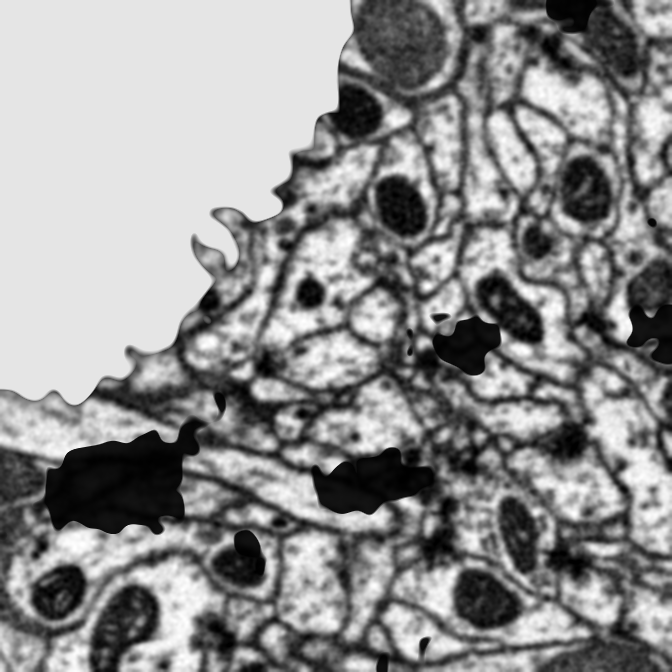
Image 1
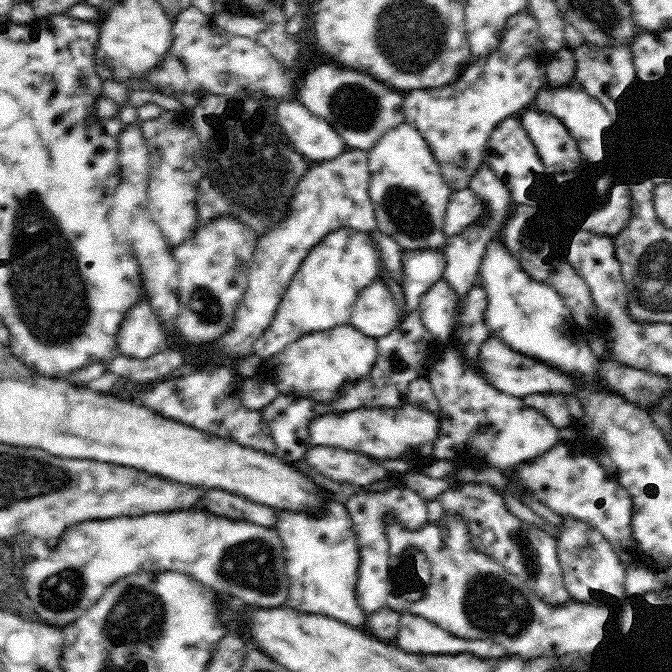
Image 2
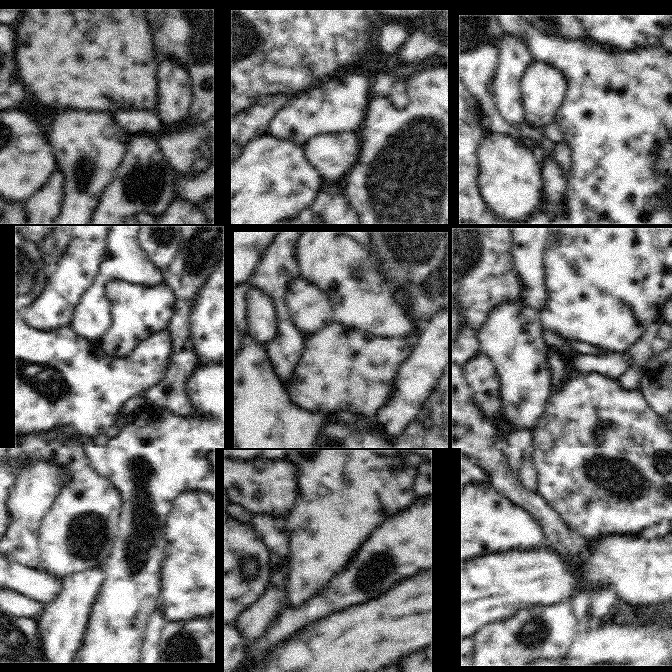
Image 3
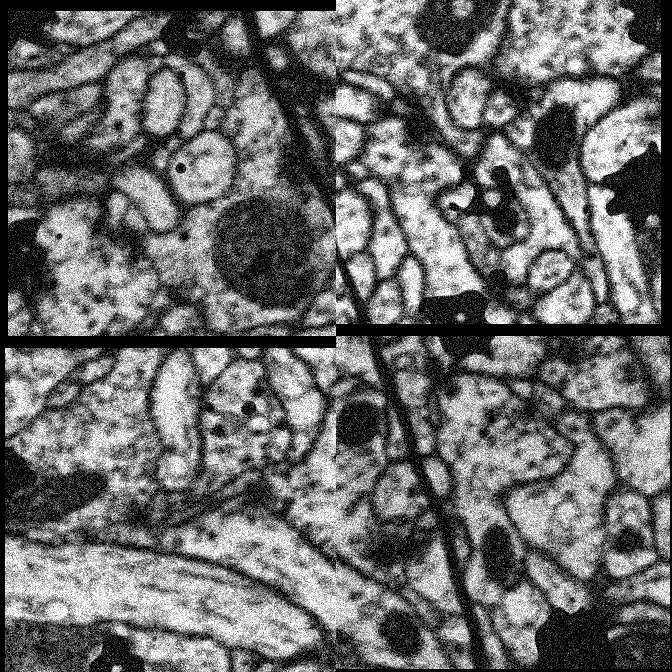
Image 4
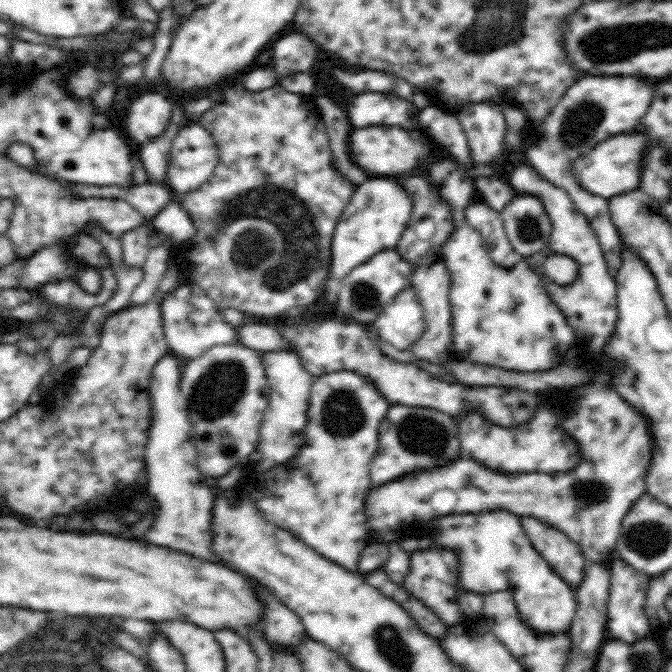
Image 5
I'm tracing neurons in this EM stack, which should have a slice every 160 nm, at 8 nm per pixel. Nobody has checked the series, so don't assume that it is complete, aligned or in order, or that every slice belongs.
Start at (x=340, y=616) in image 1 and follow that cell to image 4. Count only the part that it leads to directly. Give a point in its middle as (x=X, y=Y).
(x=332, y=495)

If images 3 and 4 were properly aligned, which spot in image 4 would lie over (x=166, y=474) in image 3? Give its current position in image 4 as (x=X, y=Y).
(x=477, y=486)

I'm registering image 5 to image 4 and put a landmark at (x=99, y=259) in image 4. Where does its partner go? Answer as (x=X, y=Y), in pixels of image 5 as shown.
(x=80, y=252)

